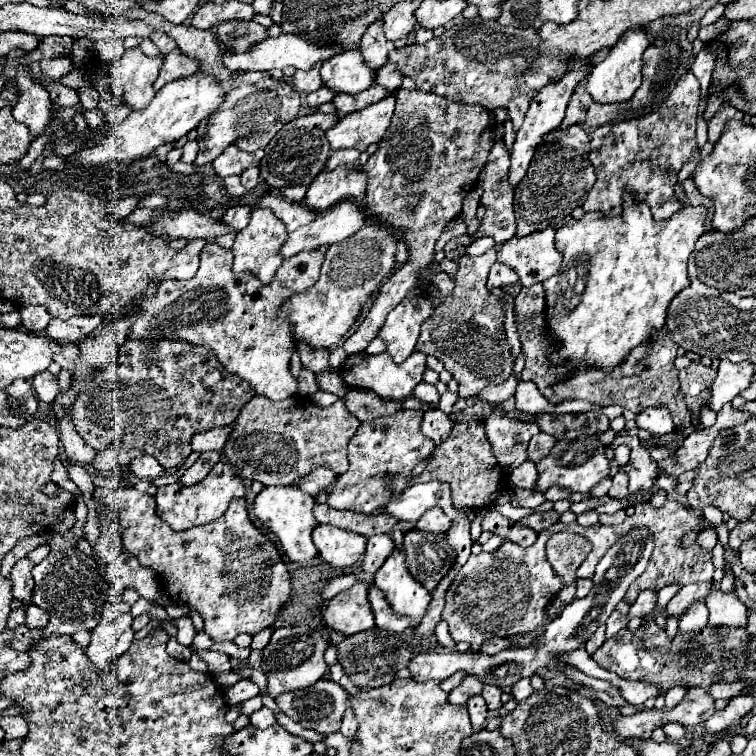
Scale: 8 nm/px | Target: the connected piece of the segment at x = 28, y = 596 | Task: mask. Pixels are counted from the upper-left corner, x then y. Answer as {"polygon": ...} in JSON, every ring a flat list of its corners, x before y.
{"polygon":[[22,558,14,564,14,568,10,572,14,600,22,602,24,606,32,604,32,590,34,590,34,580,32,580,32,574,30,574,32,568,34,568,34,562,30,562,28,558]]}

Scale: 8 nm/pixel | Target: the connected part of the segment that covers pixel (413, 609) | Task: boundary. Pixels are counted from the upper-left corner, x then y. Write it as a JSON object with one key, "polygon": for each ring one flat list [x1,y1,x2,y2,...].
{"polygon":[[394,550,386,564,380,566,374,574,374,584,384,592,392,612,406,616,412,628,420,624,430,602,430,592,410,576,400,550]]}

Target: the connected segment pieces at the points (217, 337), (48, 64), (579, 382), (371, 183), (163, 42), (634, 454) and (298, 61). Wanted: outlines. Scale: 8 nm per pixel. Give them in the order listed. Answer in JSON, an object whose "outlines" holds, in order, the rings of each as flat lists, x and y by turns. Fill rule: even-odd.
{"outlines":[[[208,242,200,252,200,268,196,276,190,280,162,280,156,288,156,296,148,296,142,302,134,306,132,316,132,328,128,328,128,340,184,340,190,344,206,346,216,352,216,358,224,368,242,380,246,380,252,390,258,396,266,396,270,400,284,400,288,396,294,396,298,392,298,382,292,378,288,364,292,352,274,352,272,354,272,332,278,336,284,336,284,322,278,320,278,308,280,304,290,298,296,292,302,292,302,288,312,286,316,282,316,252,300,252,298,256,292,256,282,262,278,268,274,280,266,286,260,286,256,276,250,272,234,274,232,268,232,252,220,248,216,242],[268,348,268,358,260,358,260,350]],[[60,56,60,58,54,58,54,60,40,60,40,68,46,76,60,80,62,76,66,76,72,70,72,62,70,62,68,56]],[[534,284,530,288,522,288,514,300,514,324,520,338,520,348,526,358,522,368,522,380,532,380,542,396,552,402,560,404,564,400,586,400,598,406,618,404,624,410,640,414,642,408,668,408,672,412,676,428,690,426,690,412,684,406,684,398,678,390,678,370,674,368,674,358,677,357,678,345,672,342,666,328,652,332,652,340,640,348,634,348,628,354,628,360,620,368,612,368,612,372,600,372,600,368,590,368,584,372,572,372,572,368,552,368,548,364,548,352,556,348,556,340,552,340,552,332,546,326,546,312,544,312,544,286]],[[406,88,396,90,396,98,396,110,384,140,378,142,378,150,368,162,358,166,358,172,368,174,366,212,400,232,408,244,408,260,384,280,368,316,344,342,348,356,366,350,388,312,416,286,424,266,434,258,434,246,442,230,460,216,462,200,478,186,478,176,494,142,494,120,482,106,458,104,444,100,444,96]],[[152,32,150,38,152,38,152,42,158,46,158,50,162,52,162,56,168,56,168,52,172,52,172,50,176,48,174,40,168,38,164,32]],[[616,436,610,446,616,449,619,445,626,445,630,449,630,466,628,466,628,478,630,478,630,484,628,484,628,490,630,494,638,494,638,492,644,492,644,488,654,488,656,484,656,476,658,476,658,464,650,458,650,452,646,448,642,448,638,436]],[[280,34,278,38,266,38,264,42,252,46,248,52,244,54,232,54,232,52,226,52,224,48,220,48,222,52,222,58,224,58,224,64,232,70,232,72,268,72,268,70,282,70,286,66,294,66,298,70,308,70,312,64,316,62,324,62,328,60,330,56,338,54,340,52,340,46,316,46,316,44,310,44,306,42,304,38,300,36,294,36,294,34]]]}

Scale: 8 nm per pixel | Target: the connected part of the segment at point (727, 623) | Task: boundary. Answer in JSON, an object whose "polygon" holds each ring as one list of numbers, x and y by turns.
{"polygon":[[714,590,706,598,706,606,710,610,708,624,712,628,740,628,746,624,748,608,736,598,734,590,728,594]]}

